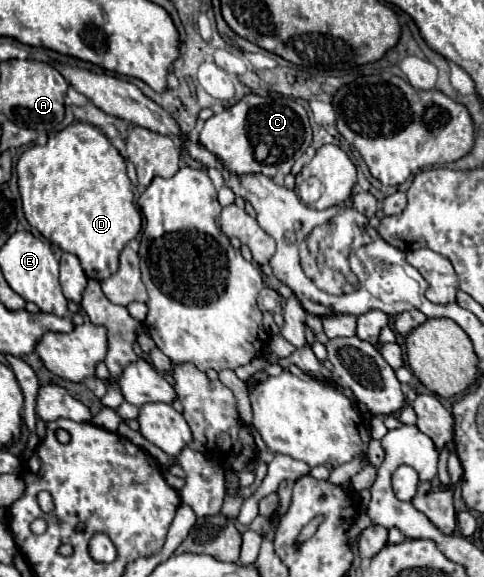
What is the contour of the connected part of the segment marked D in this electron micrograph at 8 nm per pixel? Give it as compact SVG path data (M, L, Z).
M74 121L66 129L58 131L56 137L48 139L46 145L34 145L26 149L16 163L16 173L26 221L50 243L58 245L62 251L74 253L90 279L108 279L118 269L120 251L138 235L142 225L142 217L134 207L132 183L126 175L124 159L110 139L94 125Z

